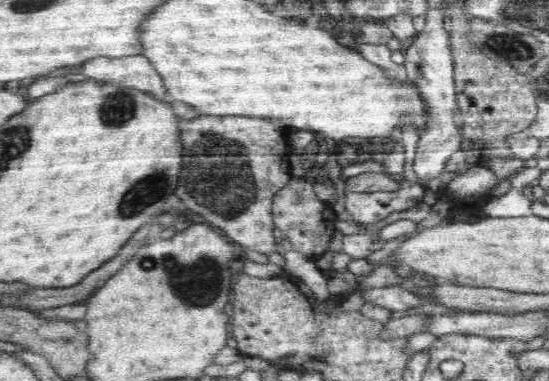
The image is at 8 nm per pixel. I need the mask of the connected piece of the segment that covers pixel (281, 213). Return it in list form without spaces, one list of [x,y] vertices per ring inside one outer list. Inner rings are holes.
[[[292,177],[275,195],[271,213],[276,231],[285,238],[289,249],[305,252],[313,262],[328,250],[329,240],[336,232],[336,216],[330,204],[317,197],[311,182],[303,177]]]

